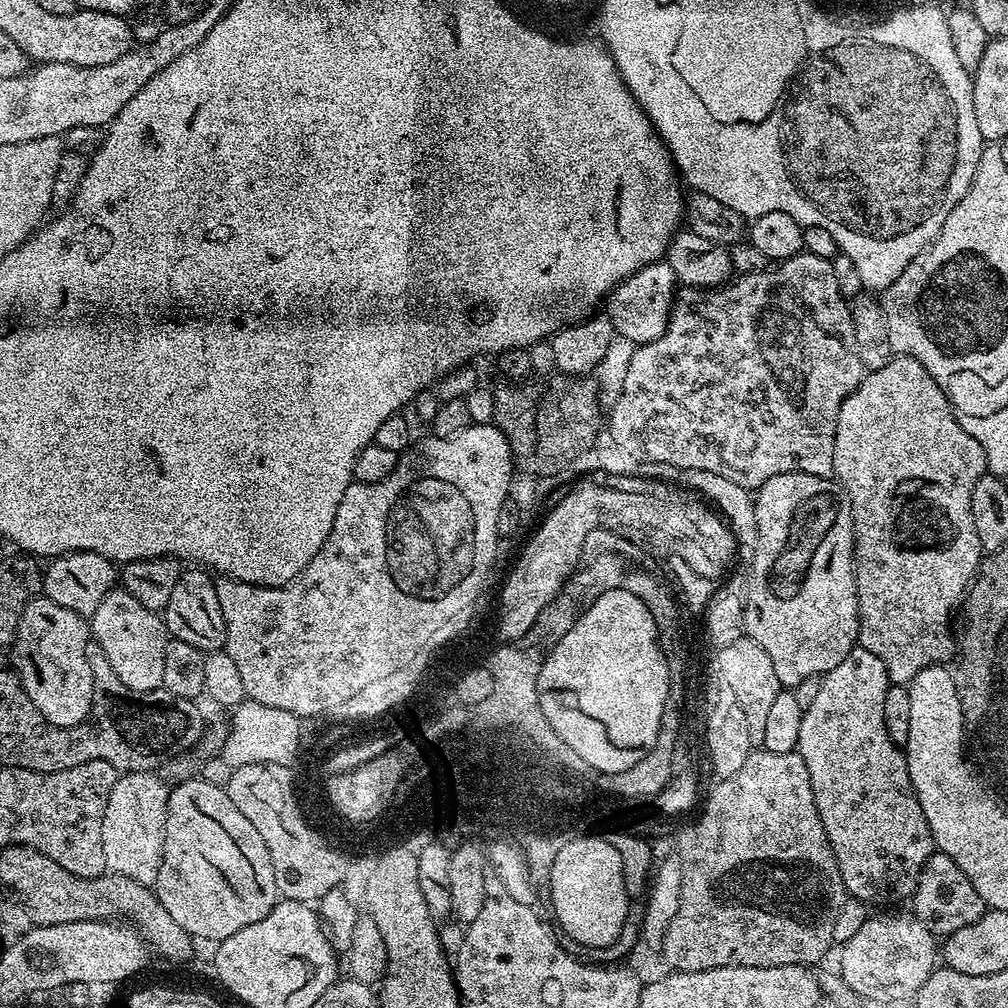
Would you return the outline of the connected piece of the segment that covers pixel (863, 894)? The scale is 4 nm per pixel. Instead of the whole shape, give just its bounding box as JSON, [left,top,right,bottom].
[796,646,934,906]

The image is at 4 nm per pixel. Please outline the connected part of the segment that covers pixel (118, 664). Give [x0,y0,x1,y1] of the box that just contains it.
[90,586,168,692]

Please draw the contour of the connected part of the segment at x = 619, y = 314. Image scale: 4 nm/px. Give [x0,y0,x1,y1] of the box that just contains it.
[606,262,678,346]

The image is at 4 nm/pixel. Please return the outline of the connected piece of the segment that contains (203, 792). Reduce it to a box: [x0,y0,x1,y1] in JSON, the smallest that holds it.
[154,778,278,942]

